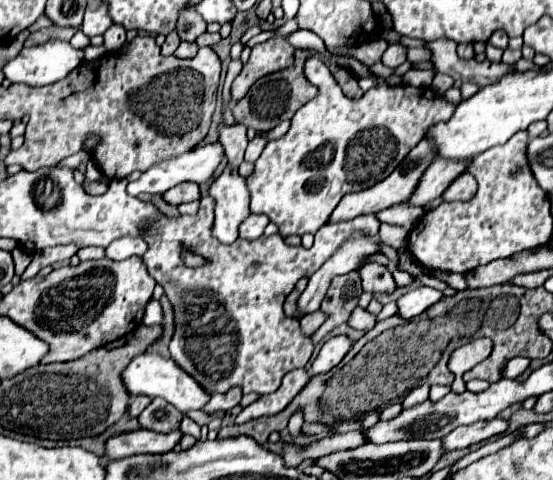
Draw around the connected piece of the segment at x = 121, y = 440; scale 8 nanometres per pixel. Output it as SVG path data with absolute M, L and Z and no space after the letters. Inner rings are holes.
M136 429L128 433L114 435L106 441L104 445L104 457L108 461L112 459L124 459L130 455L138 453L166 453L174 449L174 445L180 441L182 431L172 431L172 435L162 435L162 433L152 433L148 429Z

